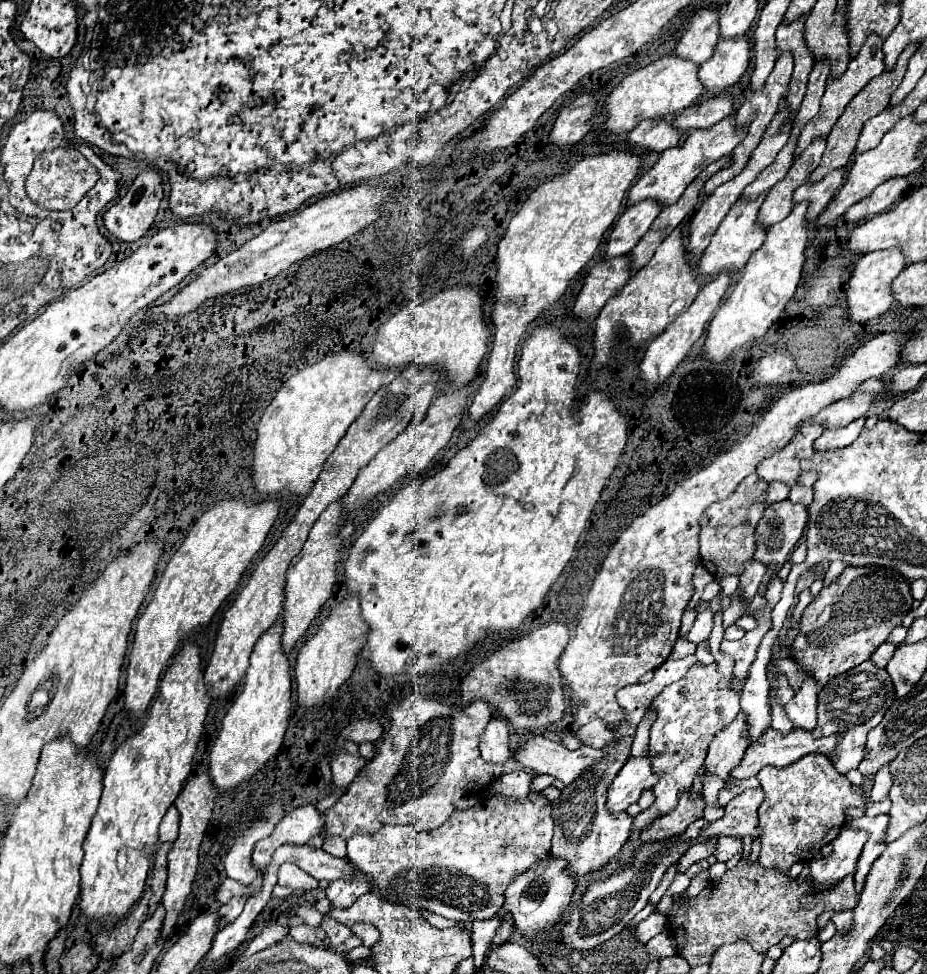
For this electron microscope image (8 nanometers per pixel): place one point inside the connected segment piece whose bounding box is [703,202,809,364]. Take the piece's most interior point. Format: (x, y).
(772, 274)

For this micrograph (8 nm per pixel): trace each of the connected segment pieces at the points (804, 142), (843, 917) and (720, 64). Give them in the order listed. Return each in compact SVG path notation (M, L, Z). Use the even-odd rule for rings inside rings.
M869 36L867 42L865 42L865 46L861 48L861 52L849 62L845 74L843 74L841 78L837 78L837 80L827 80L827 90L825 90L825 94L823 94L823 98L821 98L821 112L819 112L813 120L809 120L809 122L805 124L805 128L801 130L801 136L799 136L799 140L797 140L797 148L795 148L795 154L793 154L795 158L797 158L813 140L825 138L825 136L831 132L833 124L835 124L835 122L839 120L839 116L843 114L845 106L853 100L853 96L855 96L859 90L863 90L863 86L867 86L869 80L873 80L875 76L879 76L879 74L883 72L885 66L883 66L881 44L883 44L883 40L881 40L879 36Z
M845 910L845 912L837 912L833 914L833 924L837 928L839 934L845 934L845 932L851 932L851 926L853 926L853 912L851 910Z
M745 36L735 40L721 38L715 46L711 60L699 66L699 80L705 86L705 92L715 96L731 88L749 66L749 42Z

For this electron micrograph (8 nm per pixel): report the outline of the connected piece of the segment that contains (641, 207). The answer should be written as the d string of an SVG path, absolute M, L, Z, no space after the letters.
M645 200L645 202L639 202L627 208L625 214L615 222L609 234L609 242L607 242L603 260L611 260L617 256L629 254L639 244L639 240L647 234L647 228L653 224L659 212L661 212L661 206L653 200Z

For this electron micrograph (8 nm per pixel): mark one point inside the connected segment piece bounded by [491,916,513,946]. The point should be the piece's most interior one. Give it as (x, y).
(506, 928)

